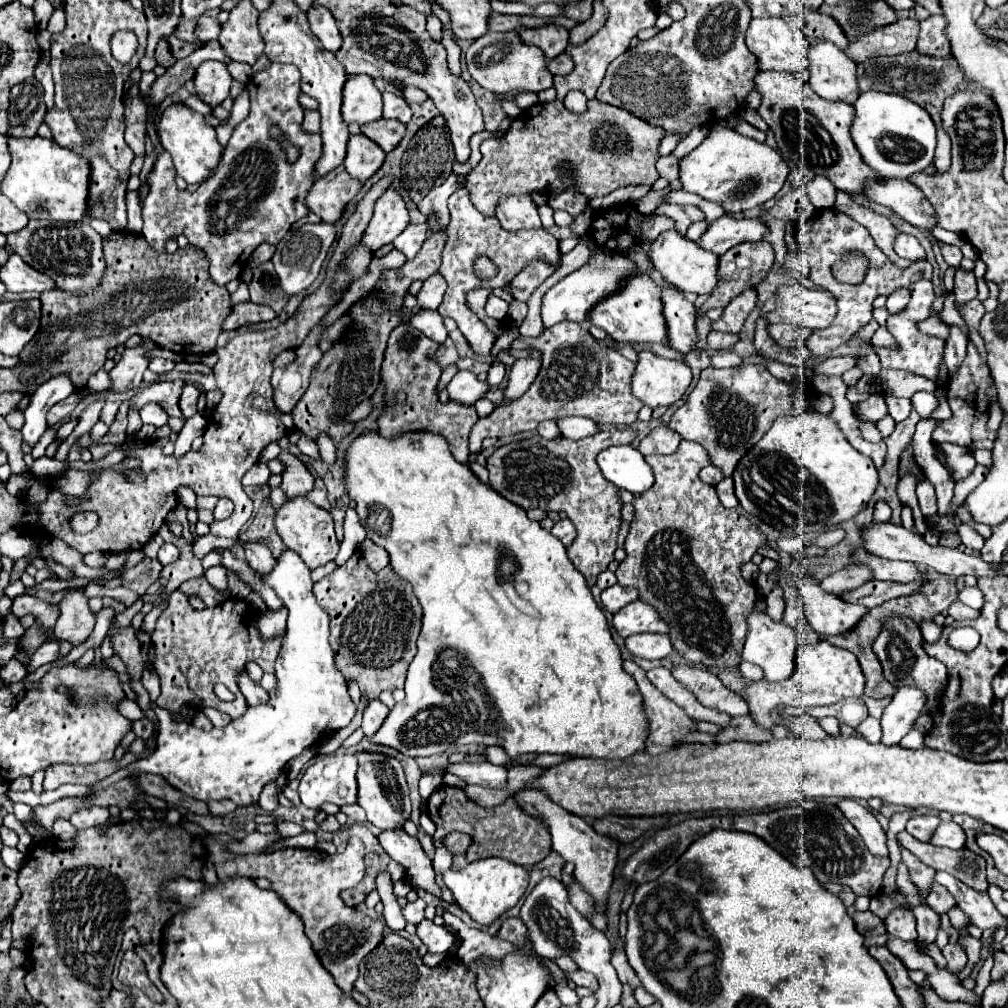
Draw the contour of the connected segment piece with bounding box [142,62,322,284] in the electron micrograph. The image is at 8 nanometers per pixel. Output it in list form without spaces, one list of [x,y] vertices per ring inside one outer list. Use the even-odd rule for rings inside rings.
[[[272,64],[268,70],[254,74],[248,80],[248,90],[250,90],[250,114],[246,120],[242,120],[226,146],[226,152],[222,156],[222,162],[216,170],[216,174],[202,184],[196,192],[188,194],[184,190],[176,188],[174,182],[174,166],[172,166],[172,158],[168,152],[158,154],[156,164],[152,168],[152,172],[148,174],[148,186],[150,186],[150,194],[144,202],[142,208],[142,236],[148,240],[148,244],[156,250],[160,250],[160,244],[164,244],[168,240],[168,234],[184,234],[188,238],[190,244],[194,244],[196,248],[200,248],[208,260],[210,260],[210,276],[216,284],[228,284],[230,280],[238,278],[242,268],[244,268],[244,260],[250,258],[250,254],[256,250],[258,244],[268,242],[268,244],[278,244],[286,232],[290,230],[290,226],[304,218],[308,214],[308,206],[306,206],[306,196],[308,190],[312,186],[312,170],[314,164],[318,160],[318,156],[322,154],[322,144],[320,144],[320,136],[318,134],[308,134],[302,128],[302,114],[304,108],[298,104],[298,94],[300,94],[300,70],[292,64]],[[270,126],[280,126],[284,130],[284,134],[288,136],[288,140],[292,140],[294,144],[300,146],[302,154],[294,164],[286,162],[284,152],[278,148],[278,144],[274,140],[270,140],[268,130]]]

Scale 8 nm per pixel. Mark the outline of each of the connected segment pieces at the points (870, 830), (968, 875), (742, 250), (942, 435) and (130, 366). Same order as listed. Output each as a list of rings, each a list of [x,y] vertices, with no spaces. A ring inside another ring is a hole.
[[[846,798],[846,800],[838,802],[838,808],[854,824],[854,828],[860,832],[860,836],[864,838],[864,842],[870,848],[872,854],[876,854],[876,856],[888,856],[886,834],[884,834],[882,826],[878,824],[876,816],[866,806],[862,806],[856,800]]]
[[[906,830],[896,834],[896,842],[934,870],[944,870],[952,876],[958,876],[958,880],[970,884],[974,890],[987,891],[989,884],[986,880],[986,862],[982,856],[970,852],[968,848],[936,848],[928,842],[916,840]]]
[[[766,240],[746,242],[746,244],[738,244],[738,246],[730,248],[730,252],[720,256],[720,264],[718,264],[720,282],[718,282],[718,288],[706,300],[704,308],[698,310],[698,316],[704,314],[706,310],[718,306],[718,304],[730,304],[730,300],[740,296],[740,292],[744,292],[746,288],[756,288],[766,278],[766,274],[772,270],[772,266],[774,266],[774,250],[772,250],[770,242],[766,242]]]
[[[970,342],[968,344],[968,356],[958,366],[958,370],[952,374],[952,378],[946,386],[946,398],[948,398],[948,404],[952,408],[952,418],[938,422],[936,430],[932,432],[932,442],[934,444],[950,442],[950,444],[964,446],[968,450],[980,450],[980,448],[992,450],[994,440],[996,440],[996,432],[990,432],[986,426],[988,410],[990,410],[990,396],[986,394],[986,390],[992,384],[994,384],[994,380],[990,376],[990,368],[988,368],[986,360],[980,358],[978,348],[974,346],[974,342]]]
[[[142,340],[136,348],[126,348],[120,362],[110,370],[112,392],[126,392],[136,388],[142,382],[142,374],[148,368],[148,352],[154,350],[156,344],[152,340]]]

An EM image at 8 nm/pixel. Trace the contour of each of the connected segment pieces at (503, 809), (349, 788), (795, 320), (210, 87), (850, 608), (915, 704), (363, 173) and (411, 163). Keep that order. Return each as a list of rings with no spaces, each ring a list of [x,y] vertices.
[[[440,786],[428,800],[428,814],[432,822],[436,824],[436,838],[444,838],[450,832],[458,830],[472,838],[470,848],[466,850],[466,860],[476,862],[490,856],[506,858],[518,866],[534,866],[542,862],[550,854],[550,830],[540,820],[534,820],[528,816],[520,806],[516,806],[516,800],[510,798],[506,804],[500,804],[498,808],[478,808],[476,804],[466,802],[466,794],[462,788],[448,788]]]
[[[330,754],[314,762],[300,780],[300,798],[308,808],[318,810],[324,802],[338,806],[356,804],[358,760],[350,754]]]
[[[792,284],[780,286],[776,290],[776,298],[776,312],[790,324],[822,328],[830,326],[830,320],[838,314],[836,300],[826,290],[806,290],[800,284]]]
[[[206,60],[194,72],[194,88],[196,96],[202,98],[208,106],[220,106],[230,94],[232,76],[226,70],[224,62]]]
[[[804,580],[800,584],[800,594],[804,598],[804,614],[810,620],[810,626],[824,638],[852,632],[868,612],[860,604],[846,604],[838,596],[826,594],[814,580]]]
[[[914,686],[900,688],[882,714],[882,744],[898,746],[900,740],[912,730],[914,720],[926,704],[926,692]]]
[[[358,134],[358,136],[350,136],[344,166],[346,166],[346,172],[350,172],[354,180],[360,180],[364,184],[378,172],[384,158],[386,154],[382,152],[382,148],[378,148],[378,144]]]
[[[420,128],[416,136],[410,140],[402,162],[400,162],[400,186],[406,190],[410,200],[418,204],[432,188],[440,186],[450,174],[454,166],[454,148],[450,142],[448,128]]]

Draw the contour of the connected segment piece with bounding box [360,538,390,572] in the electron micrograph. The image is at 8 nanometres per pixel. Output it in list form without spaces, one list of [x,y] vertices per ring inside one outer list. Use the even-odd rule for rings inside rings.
[[[366,538],[366,540],[362,542],[362,548],[360,548],[360,550],[362,550],[366,562],[370,564],[370,568],[372,568],[374,572],[378,572],[378,570],[382,570],[382,568],[386,568],[386,566],[390,564],[388,552],[386,552],[384,548],[376,546],[370,538]]]

